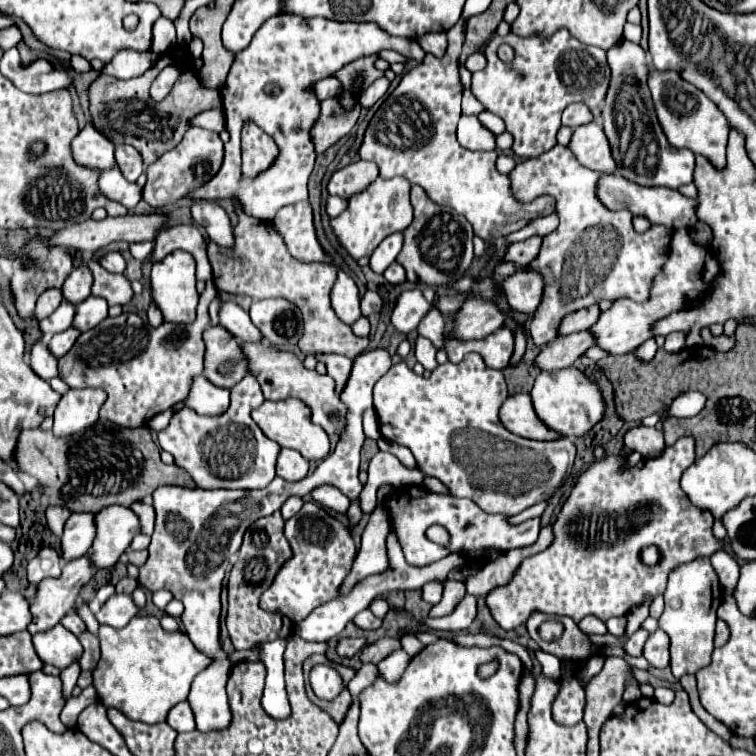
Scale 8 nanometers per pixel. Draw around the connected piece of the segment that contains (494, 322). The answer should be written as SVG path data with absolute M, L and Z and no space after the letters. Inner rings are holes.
M480 297L468 299L460 311L454 313L454 339L470 341L470 339L484 339L498 327L502 327L506 315L488 301L482 301Z

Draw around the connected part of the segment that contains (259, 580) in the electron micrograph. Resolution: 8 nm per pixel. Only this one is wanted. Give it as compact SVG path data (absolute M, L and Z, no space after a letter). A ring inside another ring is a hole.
M276 511L268 517L258 519L244 533L238 561L234 563L228 579L228 615L226 627L236 649L250 649L254 643L274 641L276 637L290 635L290 621L280 613L268 613L258 607L258 597L272 583L278 569L292 557L292 549L284 537L284 519Z

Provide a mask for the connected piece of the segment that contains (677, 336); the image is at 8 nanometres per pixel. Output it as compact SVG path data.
M670 333L670 335L666 335L666 345L664 345L664 349L666 351L680 351L684 347L684 333Z

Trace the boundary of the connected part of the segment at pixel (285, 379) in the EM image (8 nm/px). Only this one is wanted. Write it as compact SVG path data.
M264 339L262 343L242 343L248 359L250 359L250 373L258 377L262 393L270 401L296 397L304 401L312 411L312 421L320 425L326 433L344 433L346 431L346 403L340 399L336 391L336 383L328 375L318 375L316 371L304 369L302 361L284 351L276 351Z

